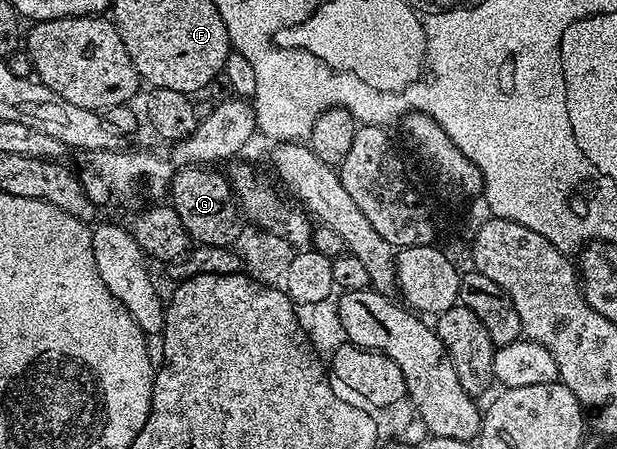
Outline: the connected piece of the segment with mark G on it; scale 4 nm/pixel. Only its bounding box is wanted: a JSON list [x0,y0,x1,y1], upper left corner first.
[168,165,243,247]

